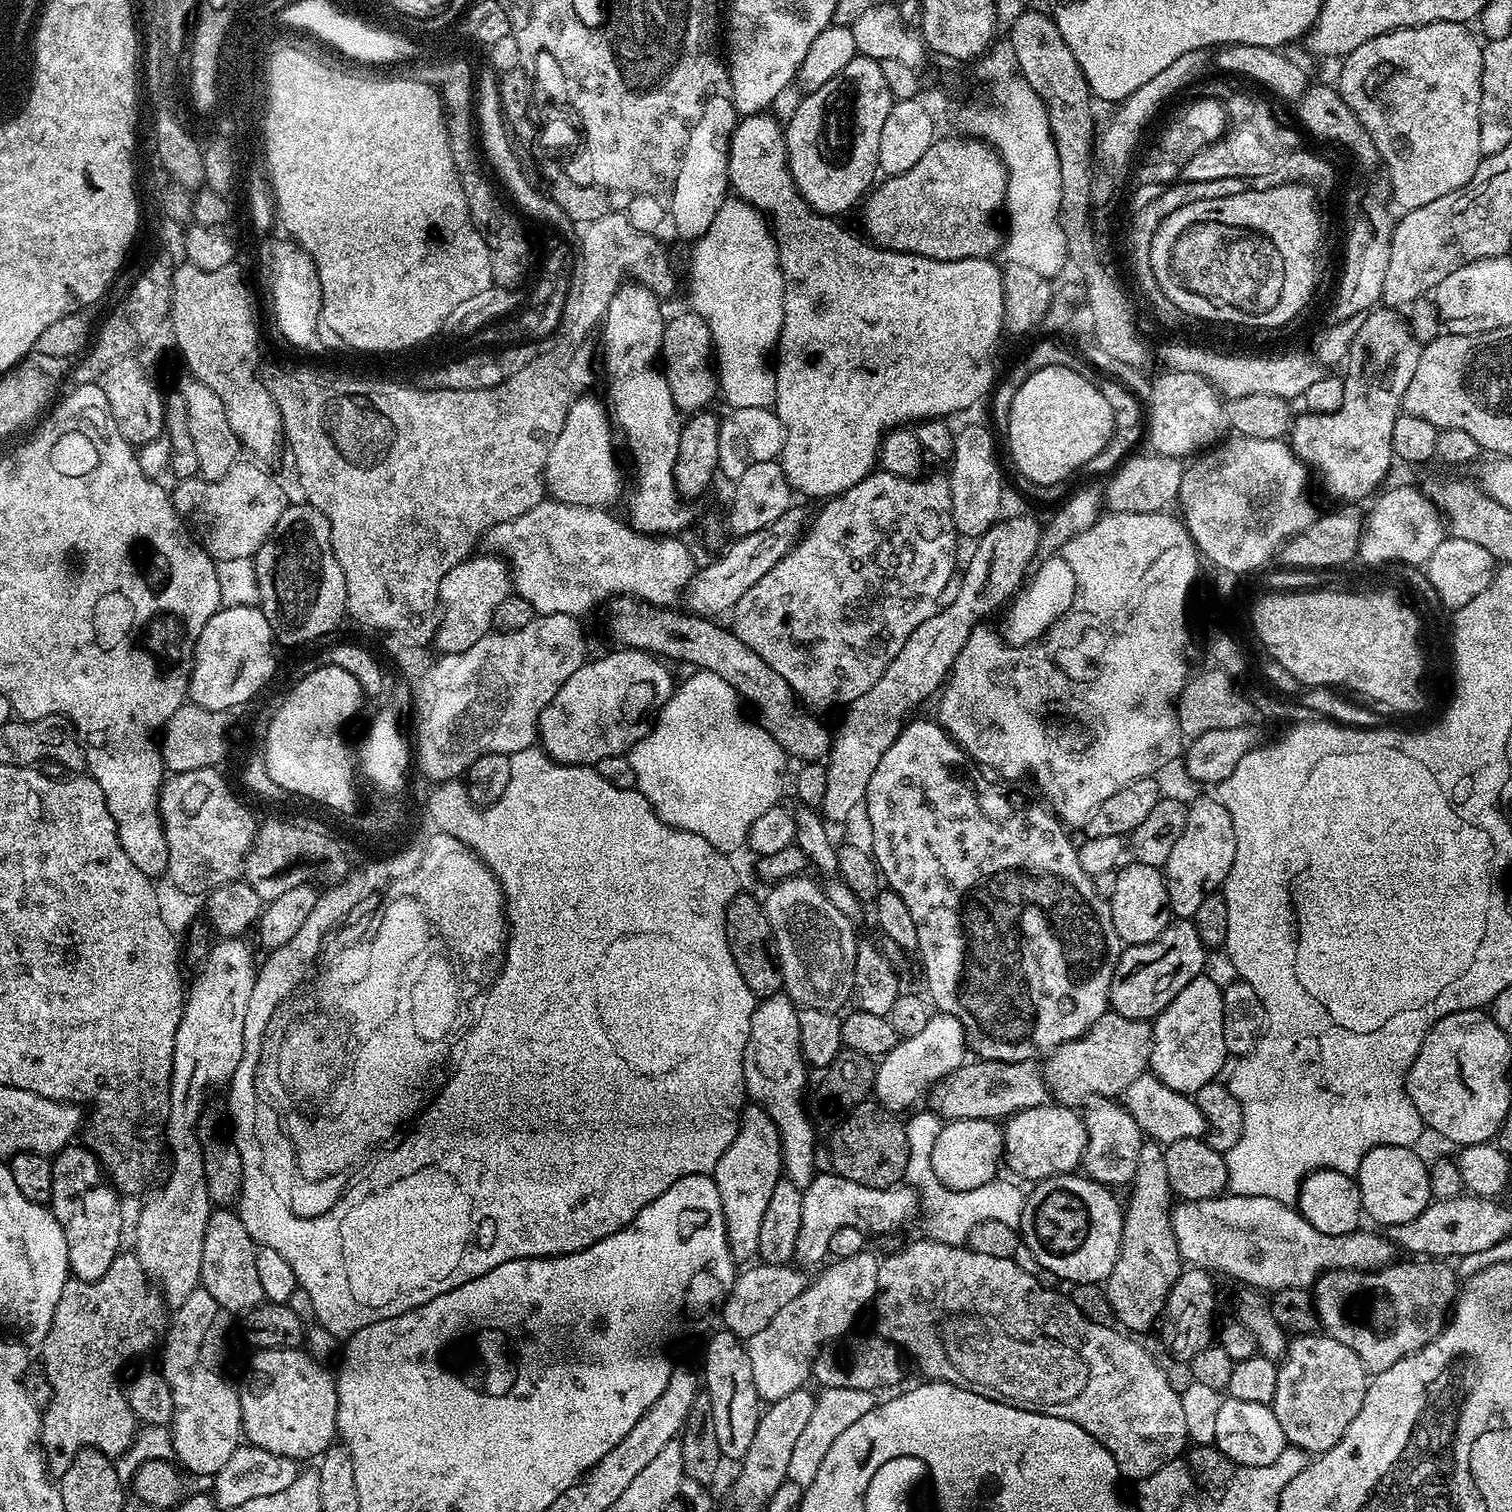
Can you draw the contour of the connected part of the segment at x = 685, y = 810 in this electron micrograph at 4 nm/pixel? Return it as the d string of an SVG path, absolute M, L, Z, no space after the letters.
M696 670L693 671L692 674L693 676L686 677L681 684L679 681L679 683L675 685L672 696L664 703L663 708L659 709L652 727L649 728L648 733L631 748L627 753L627 757L630 766L634 766L636 788L648 799L652 809L654 809L667 824L686 830L690 834L698 834L698 838L706 838L706 842L710 842L710 846L714 846L719 852L732 854L735 848L743 849L745 847L750 826L754 822L758 822L758 818L762 818L762 814L766 814L766 810L777 807L779 800L776 799L780 796L780 771L784 768L786 753L782 746L774 740L760 723L752 718L751 720L747 720L747 718L740 713L741 701L738 699L736 690L730 682L726 682L726 680L720 678L718 674L709 671Z

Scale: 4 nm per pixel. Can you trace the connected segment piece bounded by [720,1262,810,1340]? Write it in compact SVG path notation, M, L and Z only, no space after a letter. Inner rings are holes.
M763 1262L757 1263L758 1266L754 1265L749 1265L750 1268L745 1271L743 1269L737 1275L735 1283L732 1284L720 1308L724 1320L723 1327L743 1340L758 1334L758 1331L772 1321L775 1314L778 1314L787 1302L798 1298L798 1295L802 1294L810 1283L809 1276L803 1273L805 1271L794 1266Z

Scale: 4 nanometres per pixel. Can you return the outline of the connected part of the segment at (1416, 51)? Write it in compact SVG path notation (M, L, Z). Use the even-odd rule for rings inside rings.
M1435 20L1422 26L1413 28L1399 28L1386 34L1378 34L1370 38L1370 42L1362 42L1358 50L1354 50L1350 55L1343 57L1340 68L1340 84L1338 91L1345 100L1350 110L1358 118L1358 122L1366 128L1367 134L1373 139L1374 146L1380 155L1383 167L1388 167L1386 178L1392 183L1392 199L1397 205L1401 204L1401 209L1417 208L1426 206L1426 202L1434 202L1434 198L1442 198L1454 190L1464 188L1470 178L1474 178L1474 170L1478 170L1482 159L1480 150L1480 103L1482 102L1482 54L1484 53L1481 41L1476 41L1476 36L1471 32L1471 27L1454 22L1442 22Z

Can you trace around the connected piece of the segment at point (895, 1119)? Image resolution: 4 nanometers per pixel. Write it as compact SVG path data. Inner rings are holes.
M865 1102L859 1108L852 1109L843 1117L844 1120L836 1128L832 1140L828 1144L830 1154L833 1156L832 1171L837 1176L846 1178L850 1182L858 1182L862 1186L871 1188L894 1188L903 1181L907 1162L907 1130L905 1121L897 1113L876 1102Z

